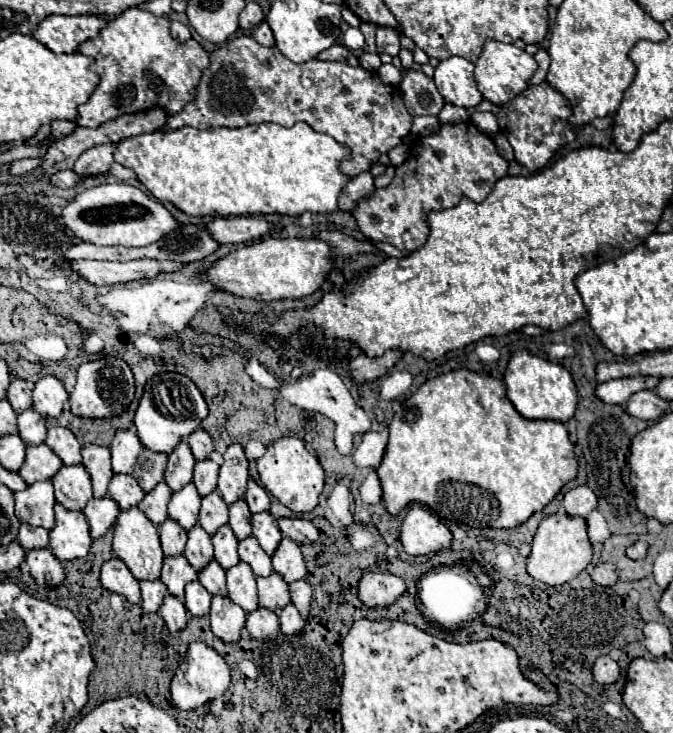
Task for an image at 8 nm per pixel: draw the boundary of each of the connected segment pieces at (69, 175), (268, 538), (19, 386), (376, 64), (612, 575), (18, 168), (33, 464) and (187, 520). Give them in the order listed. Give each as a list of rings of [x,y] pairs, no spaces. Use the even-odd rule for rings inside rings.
[[[58,171],[58,173],[52,175],[50,183],[56,185],[56,187],[72,187],[72,185],[76,185],[80,179],[82,179],[82,177],[78,177],[74,171]]]
[[[262,511],[262,513],[254,513],[252,515],[252,533],[254,537],[260,541],[262,549],[272,555],[282,539],[280,535],[280,527],[276,527],[276,519],[268,513],[268,511]]]
[[[14,377],[8,387],[8,401],[16,413],[22,413],[32,405],[32,385],[20,377]]]
[[[362,53],[360,55],[360,65],[368,71],[378,71],[382,61],[380,61],[380,55],[376,55],[376,53]]]
[[[600,563],[600,565],[596,565],[594,571],[592,571],[592,579],[594,579],[594,583],[604,585],[604,587],[614,585],[618,581],[616,565],[614,563]]]
[[[44,155],[40,157],[30,157],[30,159],[20,159],[20,161],[14,161],[10,163],[10,173],[12,175],[24,175],[36,167],[40,167],[40,163],[44,161]]]
[[[40,443],[26,449],[26,461],[18,473],[24,477],[28,485],[32,485],[34,481],[54,477],[54,473],[60,467],[62,467],[60,457],[46,443]]]
[[[192,483],[184,485],[176,491],[168,503],[168,517],[178,521],[186,531],[190,531],[198,523],[200,513],[200,495]]]

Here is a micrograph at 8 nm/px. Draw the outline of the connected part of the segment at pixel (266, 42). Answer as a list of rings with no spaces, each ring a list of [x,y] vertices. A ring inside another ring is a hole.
[[[262,21],[262,23],[254,29],[252,37],[254,37],[260,45],[264,45],[264,47],[272,47],[272,45],[276,43],[276,41],[274,41],[274,35],[272,35],[272,29],[268,27],[266,21]]]

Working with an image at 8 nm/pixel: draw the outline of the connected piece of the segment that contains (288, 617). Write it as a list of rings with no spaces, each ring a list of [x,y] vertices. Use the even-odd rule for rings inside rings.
[[[288,603],[282,611],[280,611],[280,627],[284,633],[300,633],[304,627],[304,617],[300,615],[300,611],[296,611],[296,607],[292,603]]]

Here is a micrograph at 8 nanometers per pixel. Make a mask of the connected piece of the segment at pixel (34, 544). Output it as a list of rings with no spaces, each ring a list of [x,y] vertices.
[[[28,523],[20,525],[20,533],[18,533],[18,543],[24,549],[40,549],[48,545],[48,531],[44,531],[44,527],[32,527]]]

